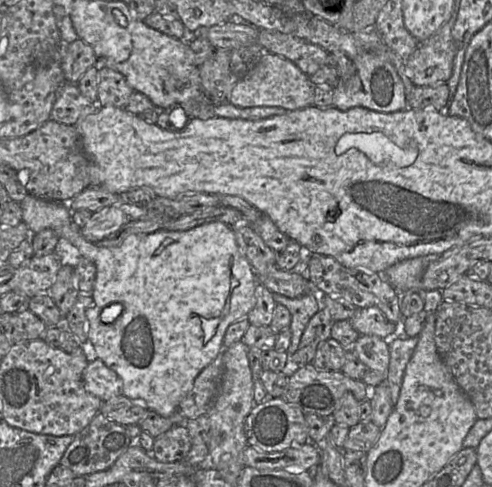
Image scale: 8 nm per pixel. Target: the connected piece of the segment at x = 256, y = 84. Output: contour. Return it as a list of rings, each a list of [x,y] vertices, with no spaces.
[[[263,53],[251,70],[234,86],[228,103],[239,107],[279,107],[295,111],[313,105],[314,86],[294,63],[272,53]]]

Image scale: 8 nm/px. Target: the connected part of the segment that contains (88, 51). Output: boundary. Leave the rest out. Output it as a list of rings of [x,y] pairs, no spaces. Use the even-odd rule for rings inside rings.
[[[77,38],[63,46],[62,71],[67,83],[76,84],[81,76],[97,64],[97,56],[93,48]]]

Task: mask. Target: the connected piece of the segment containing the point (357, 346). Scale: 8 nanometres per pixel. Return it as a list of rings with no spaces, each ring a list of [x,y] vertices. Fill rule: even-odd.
[[[360,335],[353,344],[352,351],[369,369],[387,373],[390,349],[384,339],[375,335]]]

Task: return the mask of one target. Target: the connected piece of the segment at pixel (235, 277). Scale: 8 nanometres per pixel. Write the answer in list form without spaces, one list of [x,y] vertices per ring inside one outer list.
[[[27,195],[21,202],[23,221],[32,231],[32,235],[45,229],[53,229],[61,238],[67,239],[78,248],[82,257],[92,260],[96,266],[96,279],[92,292],[93,302],[86,310],[87,338],[91,344],[91,355],[102,360],[123,382],[123,395],[134,401],[140,401],[163,417],[171,417],[178,412],[182,399],[192,389],[196,377],[224,349],[224,336],[227,328],[239,319],[247,317],[256,304],[256,274],[249,261],[238,246],[234,230],[224,222],[214,221],[201,224],[185,231],[158,230],[154,233],[129,235],[118,246],[101,247],[85,239],[81,228],[72,220],[69,203],[61,203]]]

